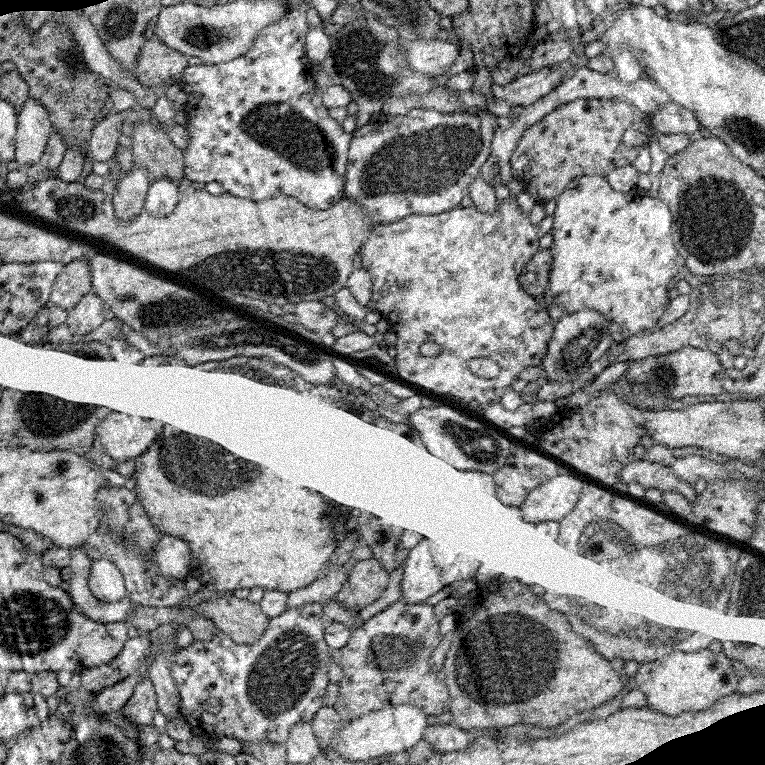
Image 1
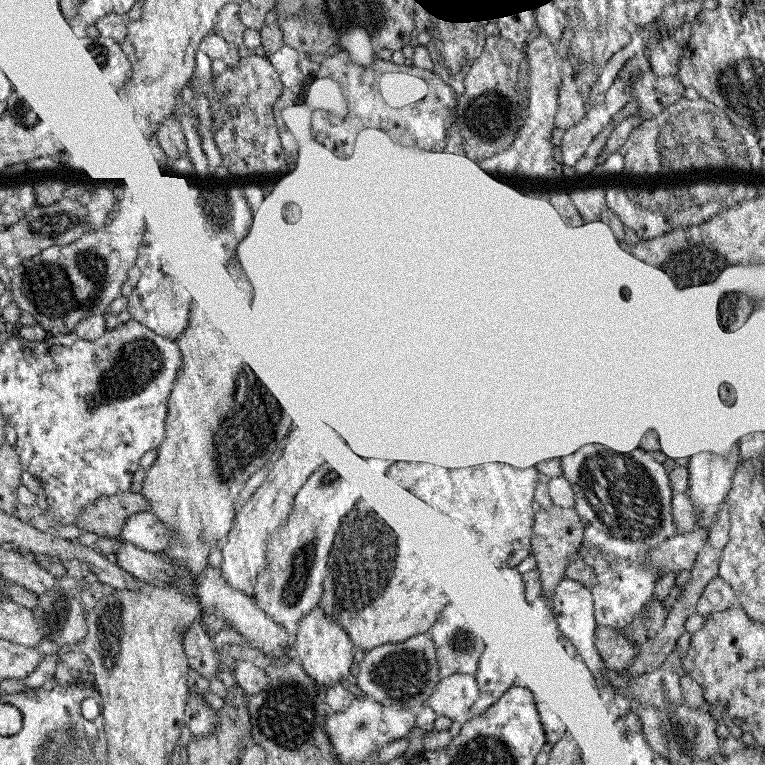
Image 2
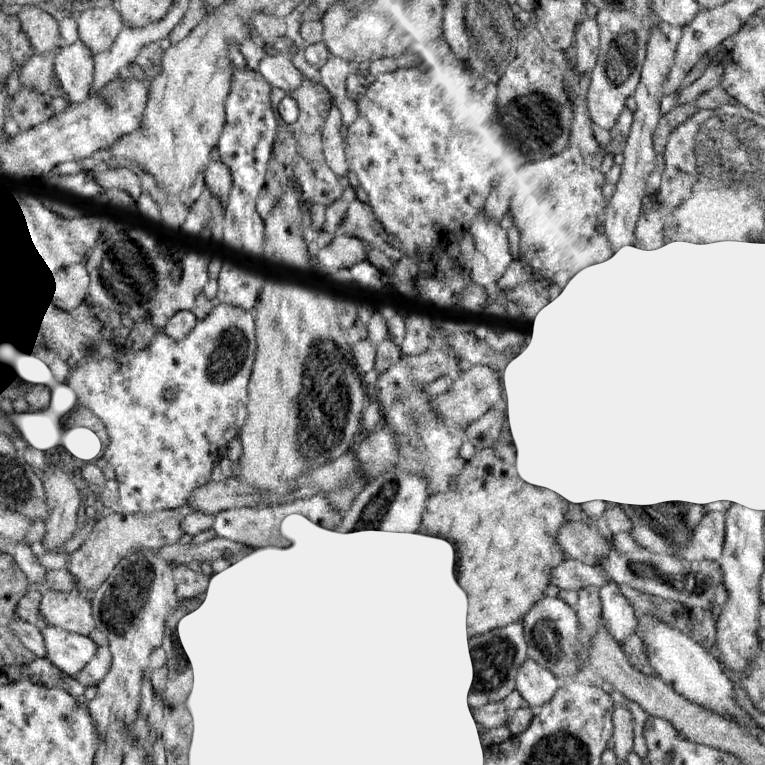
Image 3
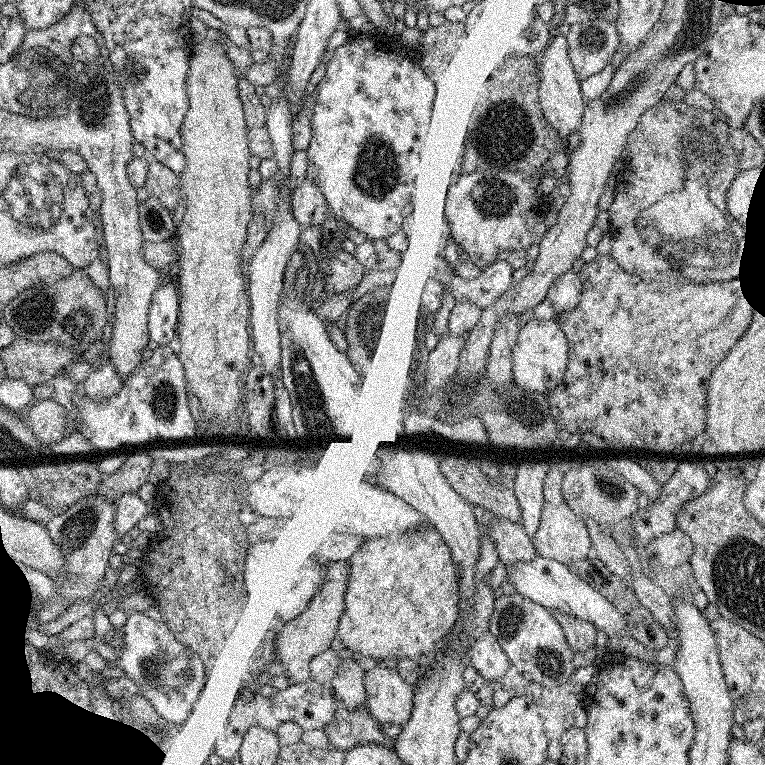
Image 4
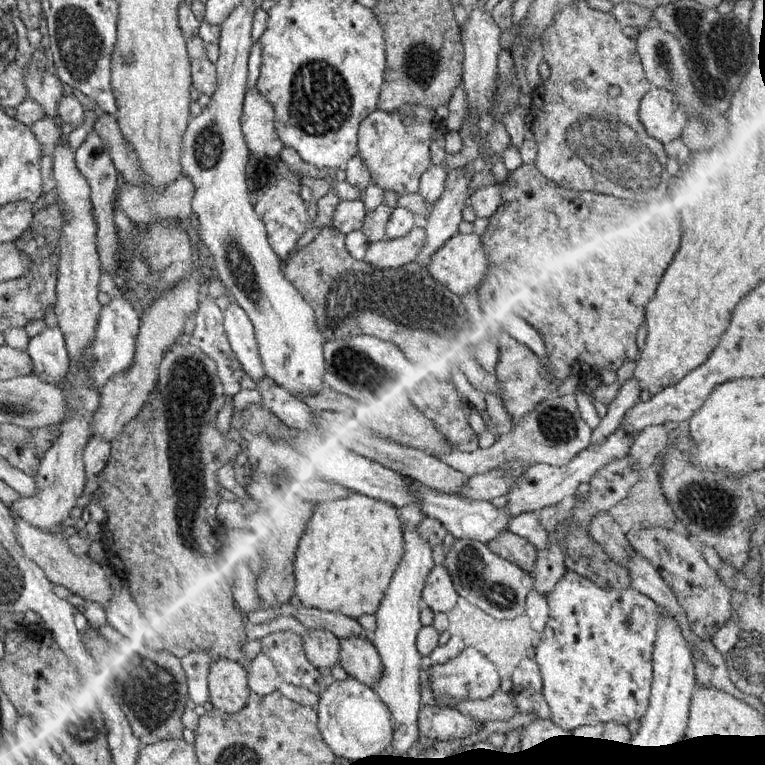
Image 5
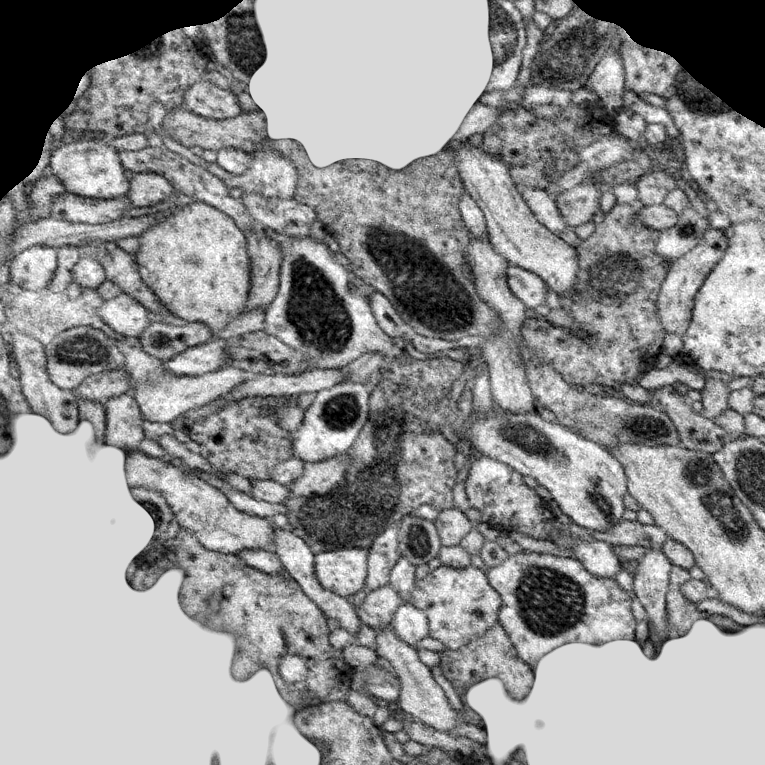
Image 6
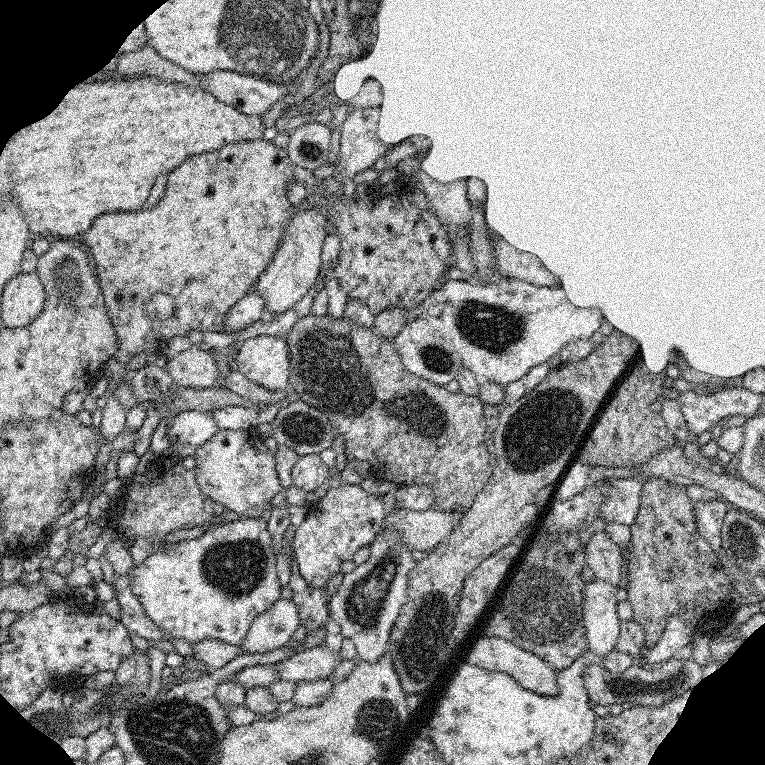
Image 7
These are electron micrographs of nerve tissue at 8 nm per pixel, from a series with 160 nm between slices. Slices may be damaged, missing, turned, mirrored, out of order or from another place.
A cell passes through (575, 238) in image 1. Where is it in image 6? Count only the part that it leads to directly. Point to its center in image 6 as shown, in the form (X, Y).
(576, 632)

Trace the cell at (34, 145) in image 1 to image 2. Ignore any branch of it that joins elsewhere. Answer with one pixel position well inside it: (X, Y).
(9, 622)

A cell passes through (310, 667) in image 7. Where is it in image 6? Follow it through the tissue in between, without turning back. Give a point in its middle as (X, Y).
(651, 581)

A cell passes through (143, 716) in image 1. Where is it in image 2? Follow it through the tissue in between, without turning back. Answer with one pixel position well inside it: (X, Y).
(614, 650)

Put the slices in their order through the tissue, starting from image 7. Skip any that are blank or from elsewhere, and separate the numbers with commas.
7, 6, 5, 4, 3, 2, 1

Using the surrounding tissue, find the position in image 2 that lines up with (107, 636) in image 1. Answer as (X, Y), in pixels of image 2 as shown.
(515, 706)

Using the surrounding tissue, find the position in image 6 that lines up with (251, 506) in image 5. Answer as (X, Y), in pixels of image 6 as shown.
(316, 255)

